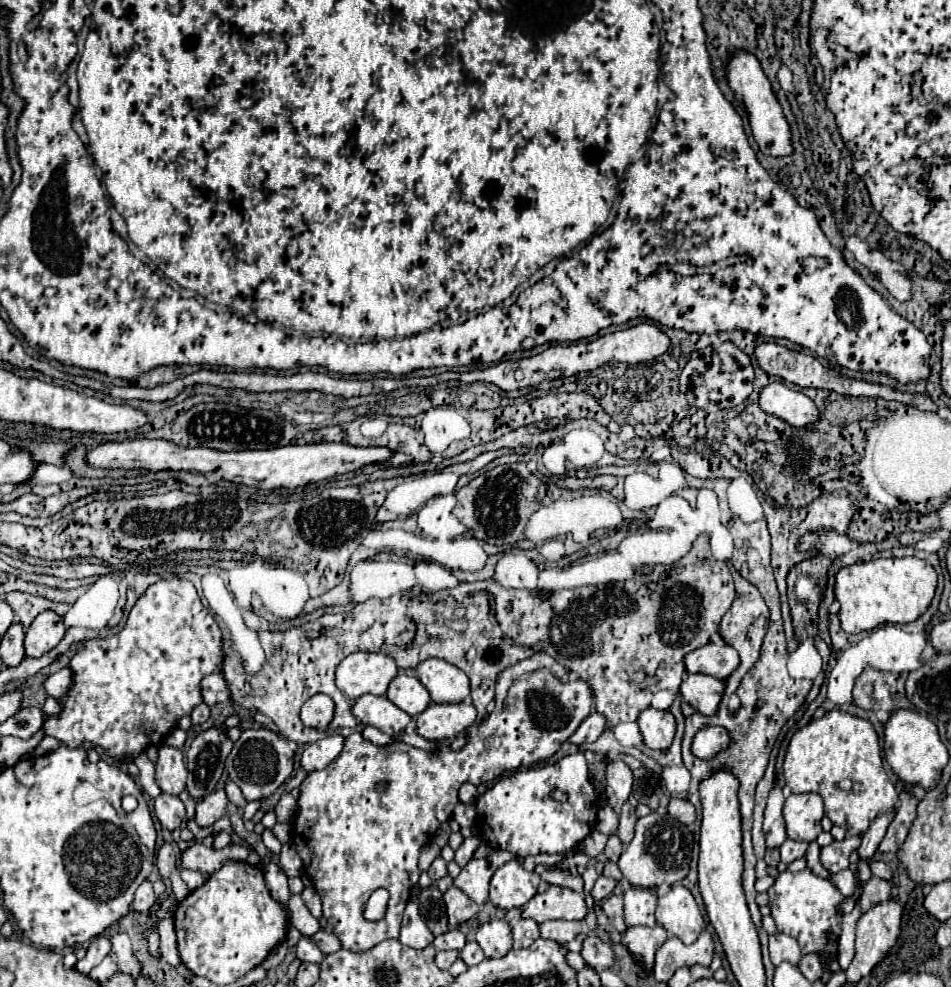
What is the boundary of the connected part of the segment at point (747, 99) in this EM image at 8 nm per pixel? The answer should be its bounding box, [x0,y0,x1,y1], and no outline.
[727,53,793,157]

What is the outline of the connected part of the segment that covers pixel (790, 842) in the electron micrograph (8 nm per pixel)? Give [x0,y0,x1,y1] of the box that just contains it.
[779,839,809,863]

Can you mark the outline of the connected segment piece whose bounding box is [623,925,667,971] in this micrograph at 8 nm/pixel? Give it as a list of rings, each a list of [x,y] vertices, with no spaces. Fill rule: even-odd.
[[[655,925],[655,927],[629,927],[625,933],[623,933],[623,941],[629,949],[631,955],[635,957],[641,957],[647,965],[647,971],[653,969],[653,957],[655,957],[655,951],[665,943],[667,939],[667,933],[661,925]]]

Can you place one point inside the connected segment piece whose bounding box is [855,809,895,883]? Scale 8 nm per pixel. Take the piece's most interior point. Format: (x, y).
(876, 832)

